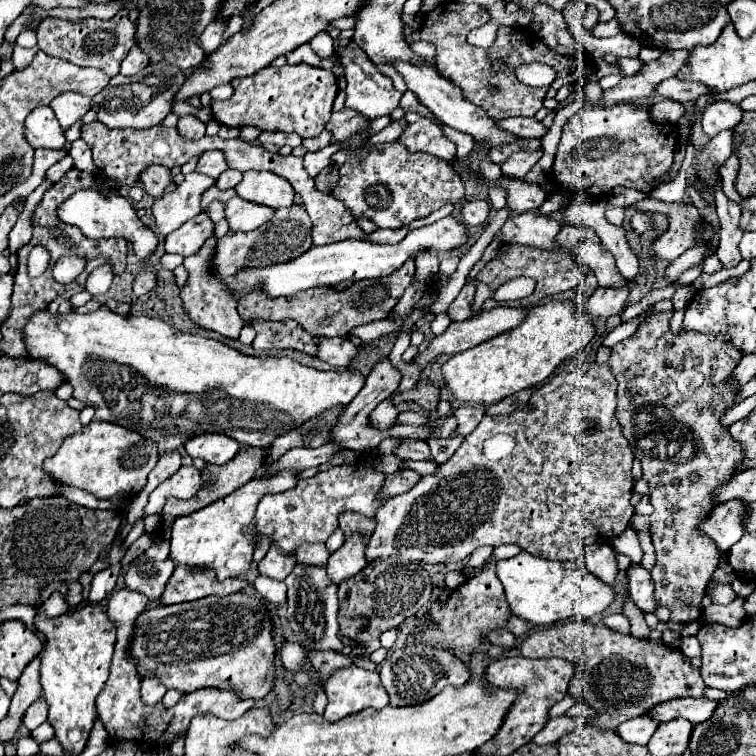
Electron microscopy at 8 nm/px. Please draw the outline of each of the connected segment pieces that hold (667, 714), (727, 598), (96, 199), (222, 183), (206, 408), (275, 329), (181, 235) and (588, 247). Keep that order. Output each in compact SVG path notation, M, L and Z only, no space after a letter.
M704 696L702 698L676 698L676 700L668 700L668 704L656 704L656 708L648 712L648 716L652 716L652 720L656 720L658 724L666 720L674 720L674 718L686 718L692 724L700 724L712 716L718 704L720 702L704 698Z
M716 584L712 590L710 590L710 598L714 604L730 604L734 598L736 598L736 592L730 588L730 584Z
M94 188L92 190L78 190L66 202L60 204L60 208L56 210L56 216L64 224L78 226L82 230L82 234L88 238L110 238L110 236L126 238L132 244L132 250L136 252L136 256L144 262L148 262L150 256L158 248L158 236L148 226L144 226L144 222L138 218L132 204L114 190L110 190L108 194L98 192Z
M226 170L218 182L216 182L216 188L218 190L228 190L228 188L234 188L238 182L242 180L242 174L238 170Z
M104 306L88 314L70 312L60 316L40 310L26 322L24 342L30 358L44 360L70 380L74 386L74 398L92 406L96 410L96 420L114 422L152 438L160 452L176 450L184 446L186 440L204 432L226 434L240 444L266 448L276 436L298 428L322 410L336 404L350 404L364 386L364 376L358 372L314 370L288 356L244 356L216 340L182 334L164 320L148 316L120 316Z
M252 320L250 322L256 330L256 338L252 342L252 348L256 350L268 350L268 348L294 348L300 352L306 352L310 356L318 354L316 338L304 332L300 324L294 320L284 322L270 322L270 320Z
M202 212L196 218L192 218L186 224L182 224L176 232L170 232L166 236L166 240L164 240L164 246L166 246L166 252L192 256L212 236L214 236L214 224L208 218L208 214Z
M564 224L556 234L556 244L560 244L560 248L564 250L566 248L572 250L582 264L590 266L600 286L604 288L624 286L624 278L614 264L614 256L604 248L604 244L600 242L598 234L592 228Z

